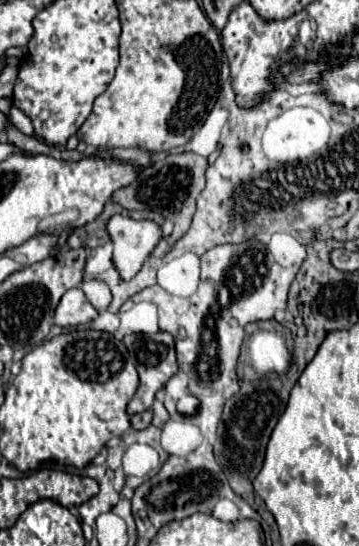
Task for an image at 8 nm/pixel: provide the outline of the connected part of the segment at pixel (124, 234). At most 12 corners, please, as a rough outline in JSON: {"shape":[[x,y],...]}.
{"shape":[[109,219],[115,269],[125,281],[139,273],[161,239],[155,221]]}

